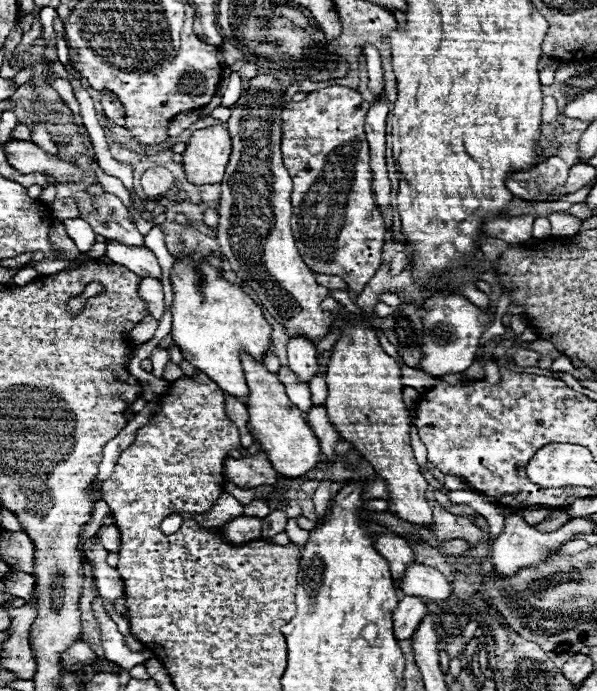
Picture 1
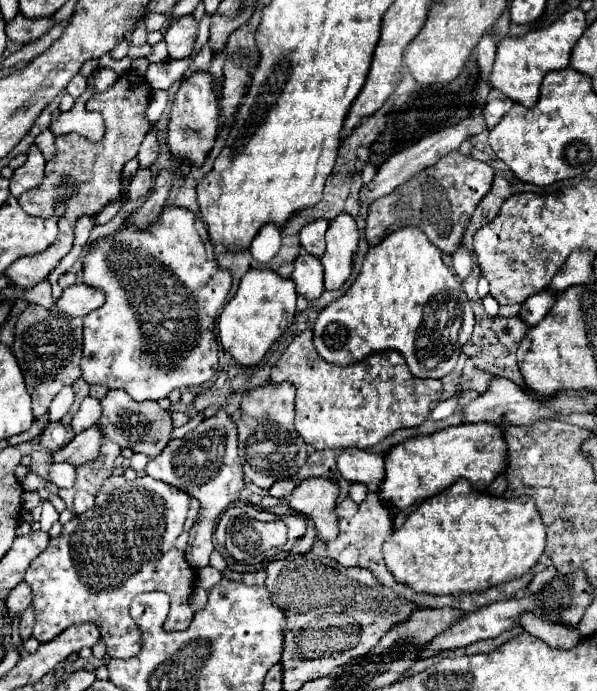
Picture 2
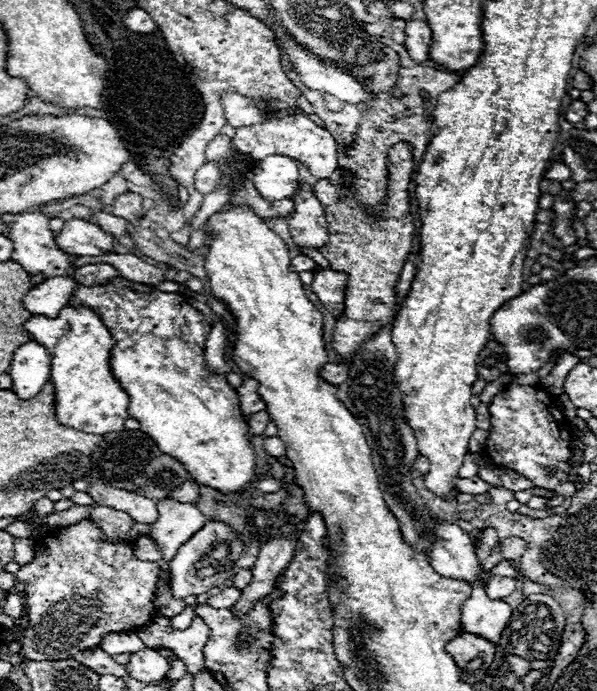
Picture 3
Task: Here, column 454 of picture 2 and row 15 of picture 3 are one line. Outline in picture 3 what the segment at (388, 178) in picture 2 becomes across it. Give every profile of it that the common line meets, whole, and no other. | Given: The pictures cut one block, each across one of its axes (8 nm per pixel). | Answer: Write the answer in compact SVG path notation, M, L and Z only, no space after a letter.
M134 8L130 10L126 16L124 16L124 26L132 32L138 32L138 34L148 34L156 28L156 22L150 18L148 12L140 10L140 8Z

